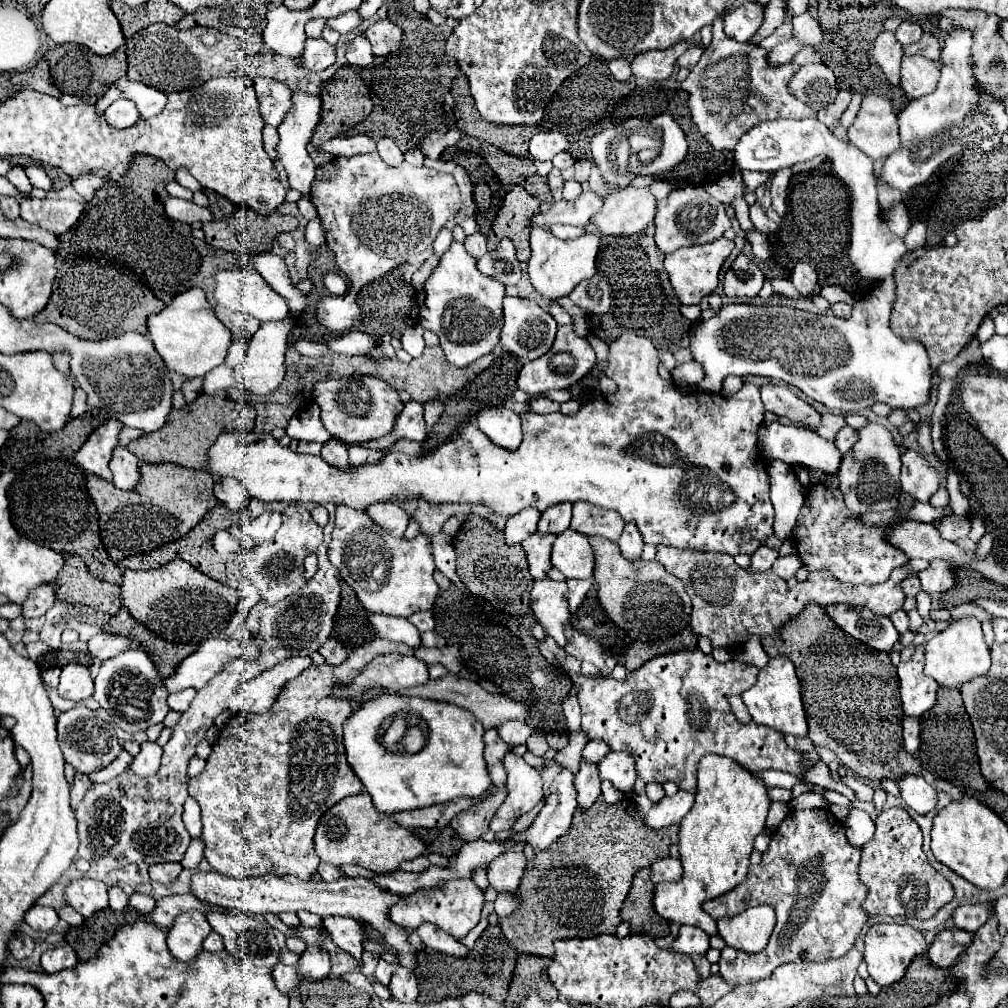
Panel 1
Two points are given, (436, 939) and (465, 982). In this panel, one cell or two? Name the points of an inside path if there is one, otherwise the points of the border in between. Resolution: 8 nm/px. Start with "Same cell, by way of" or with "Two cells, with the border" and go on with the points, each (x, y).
Two cells, with the border (424, 948), (429, 948), (433, 951), (439, 951), (439, 953), (444, 953), (446, 956), (455, 959), (465, 959), (465, 957), (470, 953), (470, 950)

